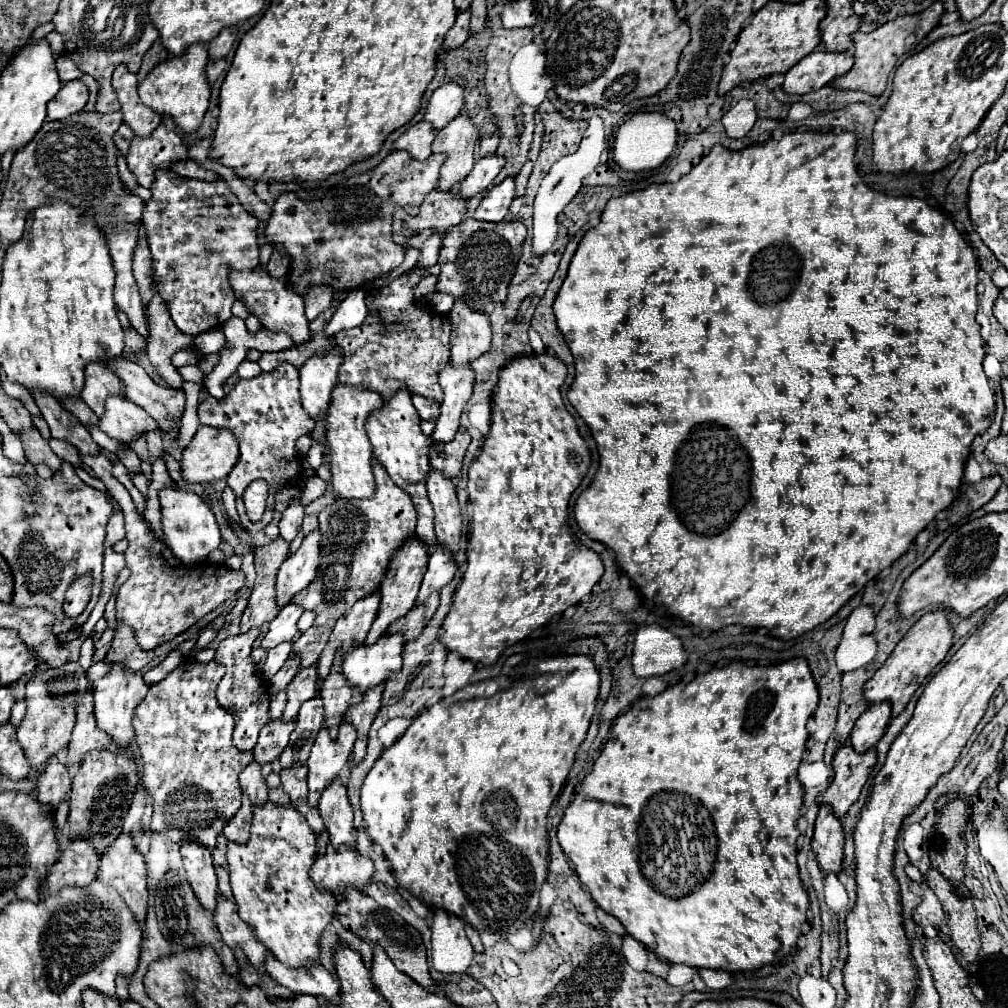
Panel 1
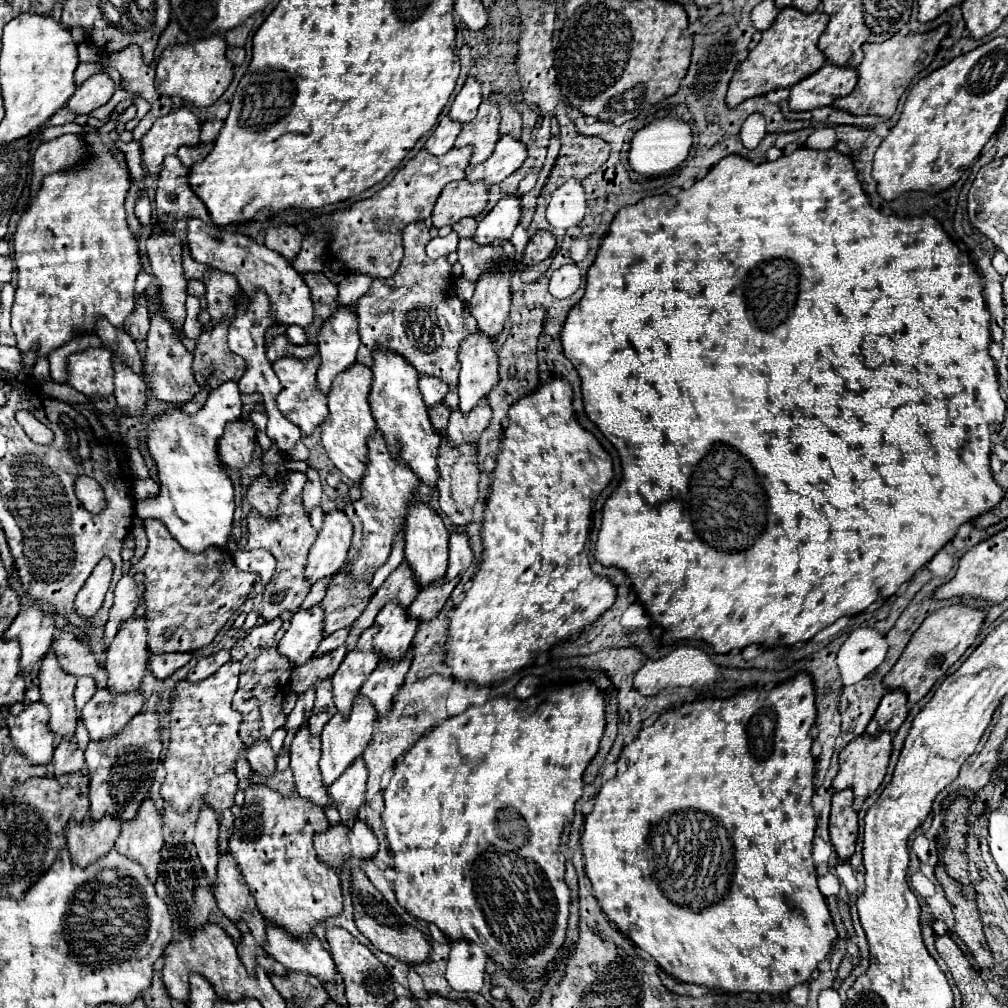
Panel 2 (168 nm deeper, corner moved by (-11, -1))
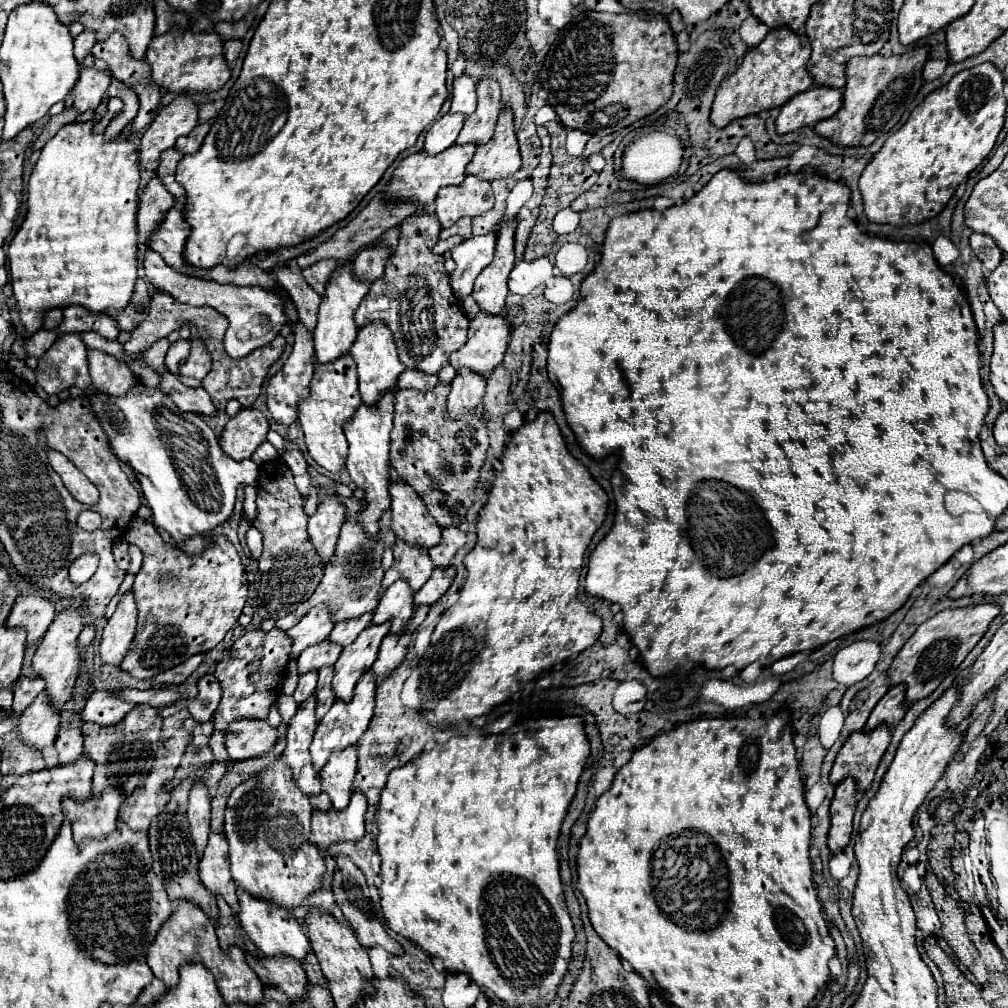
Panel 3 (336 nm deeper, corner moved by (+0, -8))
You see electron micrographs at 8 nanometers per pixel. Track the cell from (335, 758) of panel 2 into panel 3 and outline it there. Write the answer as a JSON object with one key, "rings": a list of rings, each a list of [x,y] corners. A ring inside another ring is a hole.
{"rings":[[[367,671],[359,679],[359,683],[357,683],[357,687],[353,691],[353,699],[349,703],[335,701],[333,707],[329,709],[329,713],[319,721],[317,731],[313,735],[313,743],[309,747],[311,759],[313,759],[313,769],[315,771],[321,771],[323,769],[323,765],[327,763],[327,759],[329,759],[331,753],[339,753],[339,751],[343,751],[343,749],[359,743],[361,735],[365,733],[365,729],[367,729],[367,725],[369,725],[369,721],[373,717],[373,707],[375,707],[375,679]]]}

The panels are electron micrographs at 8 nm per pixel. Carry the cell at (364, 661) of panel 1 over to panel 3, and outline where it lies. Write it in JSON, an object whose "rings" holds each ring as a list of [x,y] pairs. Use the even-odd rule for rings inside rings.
{"rings":[[[399,579],[381,597],[381,601],[373,613],[373,623],[391,621],[389,633],[393,635],[393,631],[401,631],[401,627],[405,627],[405,623],[411,619],[411,615],[413,615],[413,593],[411,593],[407,581]]]}

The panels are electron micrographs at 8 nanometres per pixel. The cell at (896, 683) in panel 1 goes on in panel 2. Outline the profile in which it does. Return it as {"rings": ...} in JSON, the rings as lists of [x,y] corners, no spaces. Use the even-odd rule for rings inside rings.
{"rings":[[[962,604],[940,608],[940,610],[932,612],[922,622],[922,626],[916,630],[916,634],[908,642],[906,650],[902,652],[900,660],[886,674],[884,686],[888,690],[904,688],[908,692],[908,706],[914,706],[932,690],[936,680],[942,678],[948,672],[948,668],[972,646],[984,620],[986,620],[986,610],[978,610],[978,608],[970,608],[970,606],[962,606]]]}

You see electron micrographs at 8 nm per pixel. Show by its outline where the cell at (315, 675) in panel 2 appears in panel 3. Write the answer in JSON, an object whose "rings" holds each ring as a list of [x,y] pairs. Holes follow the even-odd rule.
{"rings":[[[323,641],[323,643],[317,643],[317,645],[311,645],[307,647],[299,659],[297,659],[297,667],[299,667],[299,675],[305,675],[309,671],[317,671],[321,667],[329,667],[329,665],[335,665],[337,657],[341,653],[341,647],[329,643],[329,641]]]}

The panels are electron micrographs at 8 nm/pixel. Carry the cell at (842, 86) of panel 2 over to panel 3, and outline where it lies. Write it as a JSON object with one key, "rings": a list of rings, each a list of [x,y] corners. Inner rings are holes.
{"rings":[[[813,85],[811,89],[795,95],[781,107],[779,117],[775,119],[777,133],[789,133],[803,125],[813,127],[817,121],[835,115],[841,103],[843,103],[841,89]]]}

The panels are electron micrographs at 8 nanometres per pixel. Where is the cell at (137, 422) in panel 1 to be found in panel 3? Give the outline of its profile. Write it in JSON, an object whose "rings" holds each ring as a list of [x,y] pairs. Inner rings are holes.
{"rings":[[[89,351],[89,373],[93,387],[105,395],[123,397],[133,385],[137,385],[127,363],[121,363],[103,351]]]}

